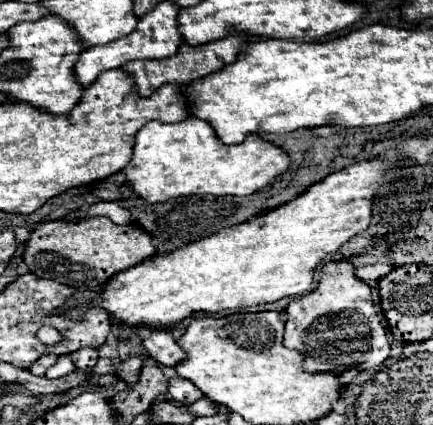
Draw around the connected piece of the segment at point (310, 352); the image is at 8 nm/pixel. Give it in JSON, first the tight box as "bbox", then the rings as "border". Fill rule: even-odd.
{"bbox":[284,260,390,372],"border":[[[348,260],[324,264],[318,286],[308,294],[292,298],[286,308],[284,346],[306,356],[304,368],[308,372],[344,372],[352,366],[370,370],[380,366],[390,354],[386,328],[372,302],[372,288],[356,278],[354,270],[354,264]]]}

